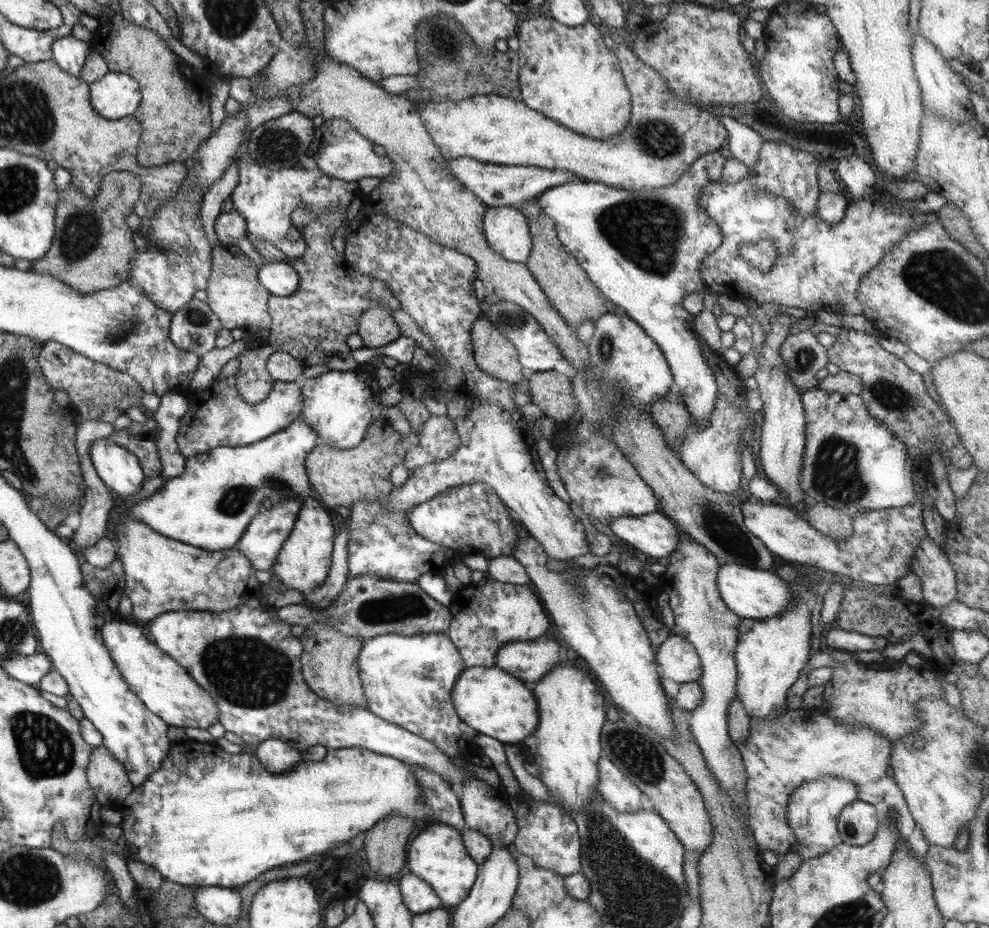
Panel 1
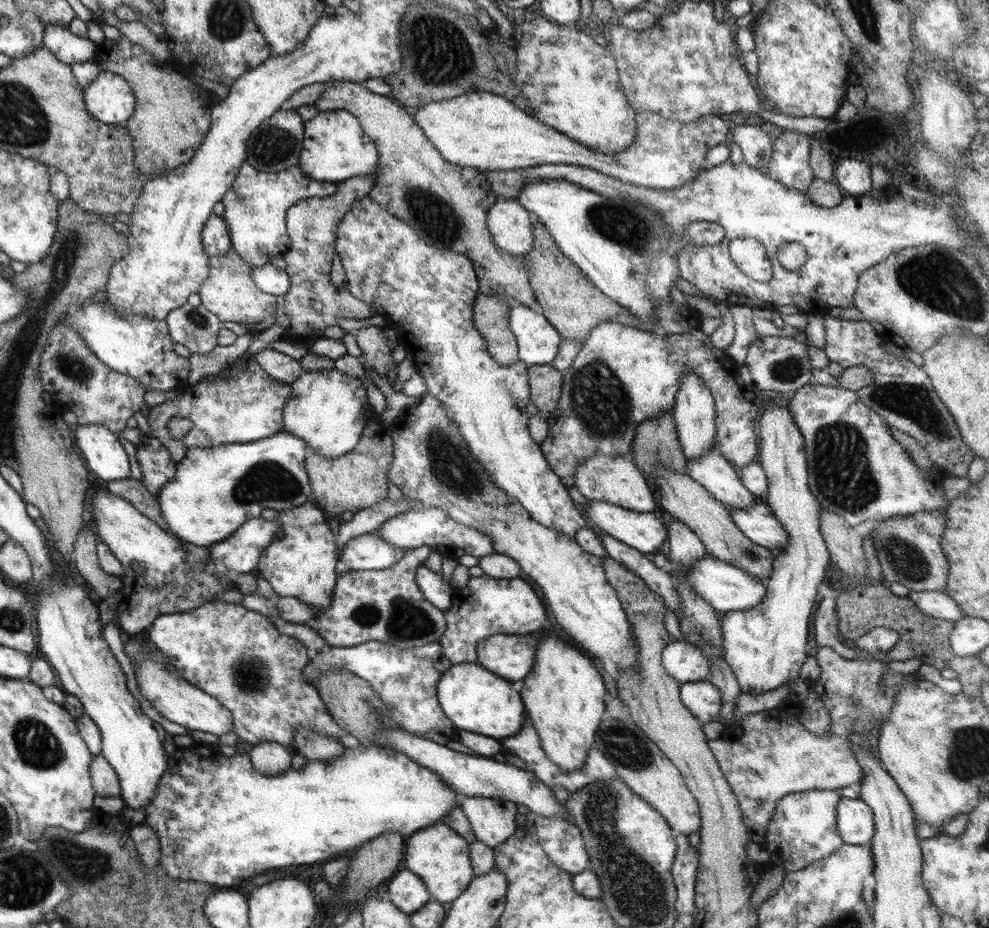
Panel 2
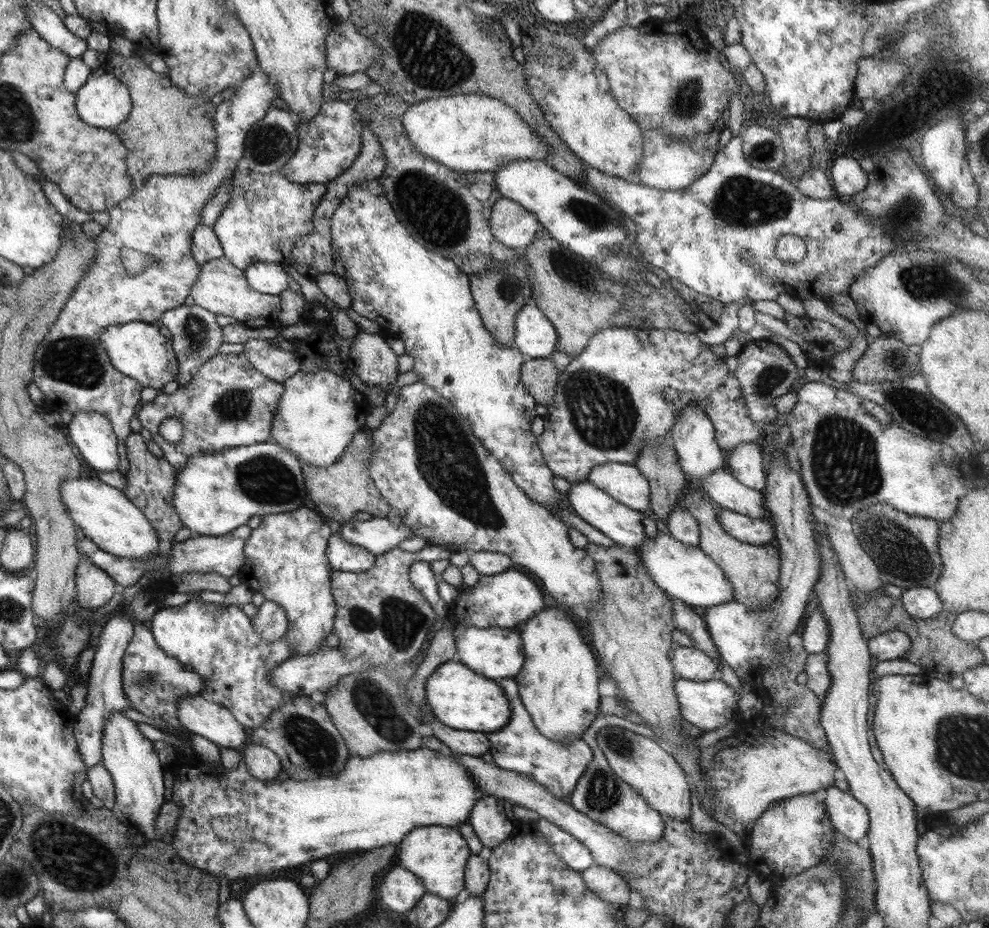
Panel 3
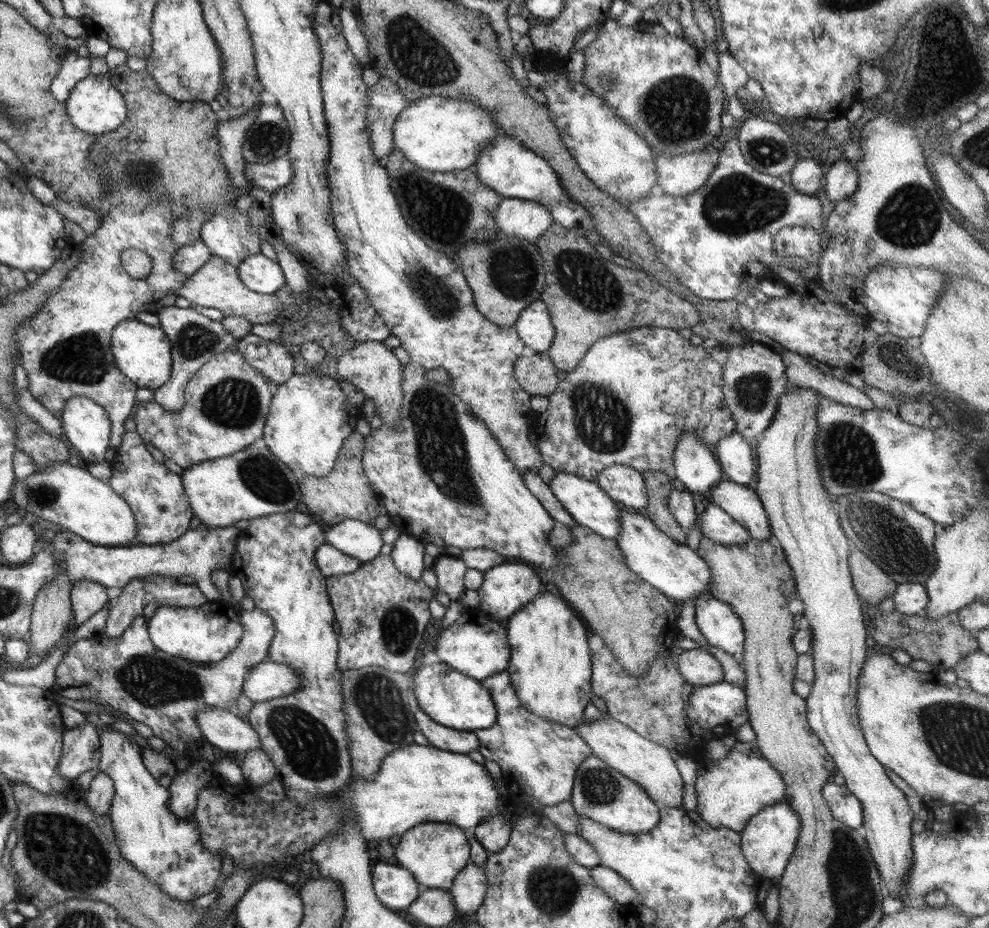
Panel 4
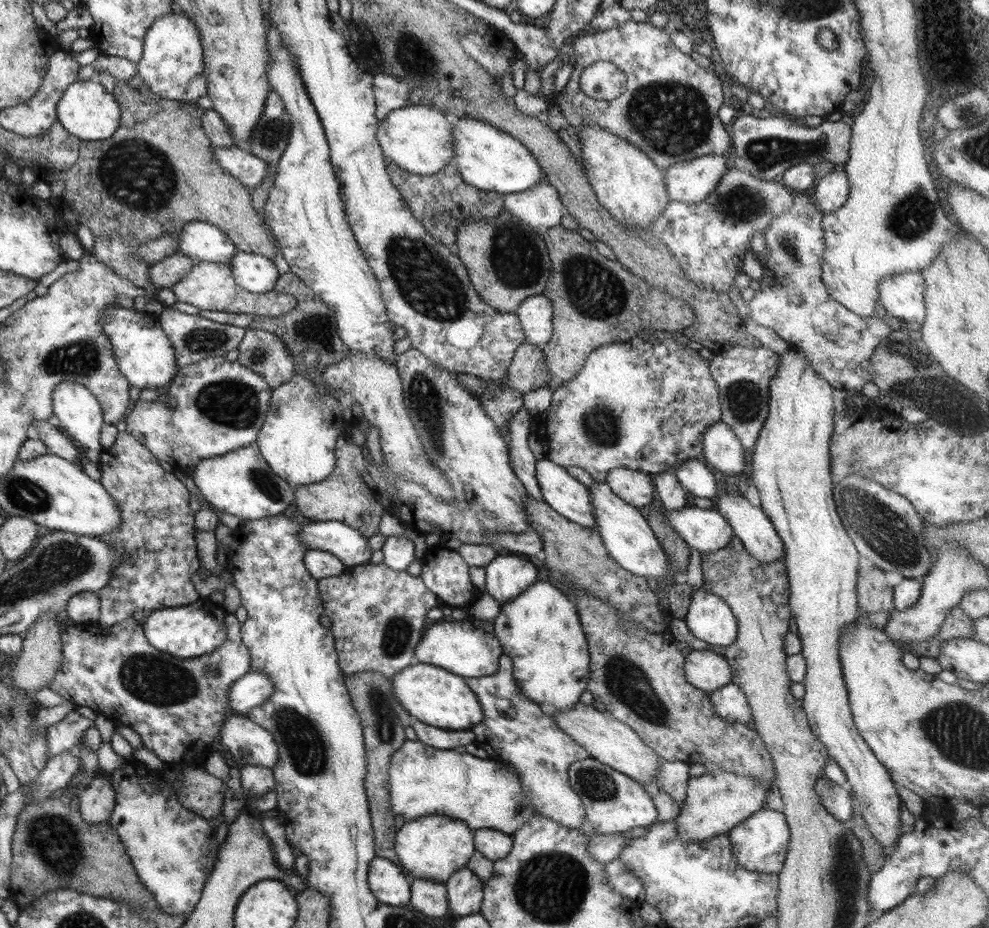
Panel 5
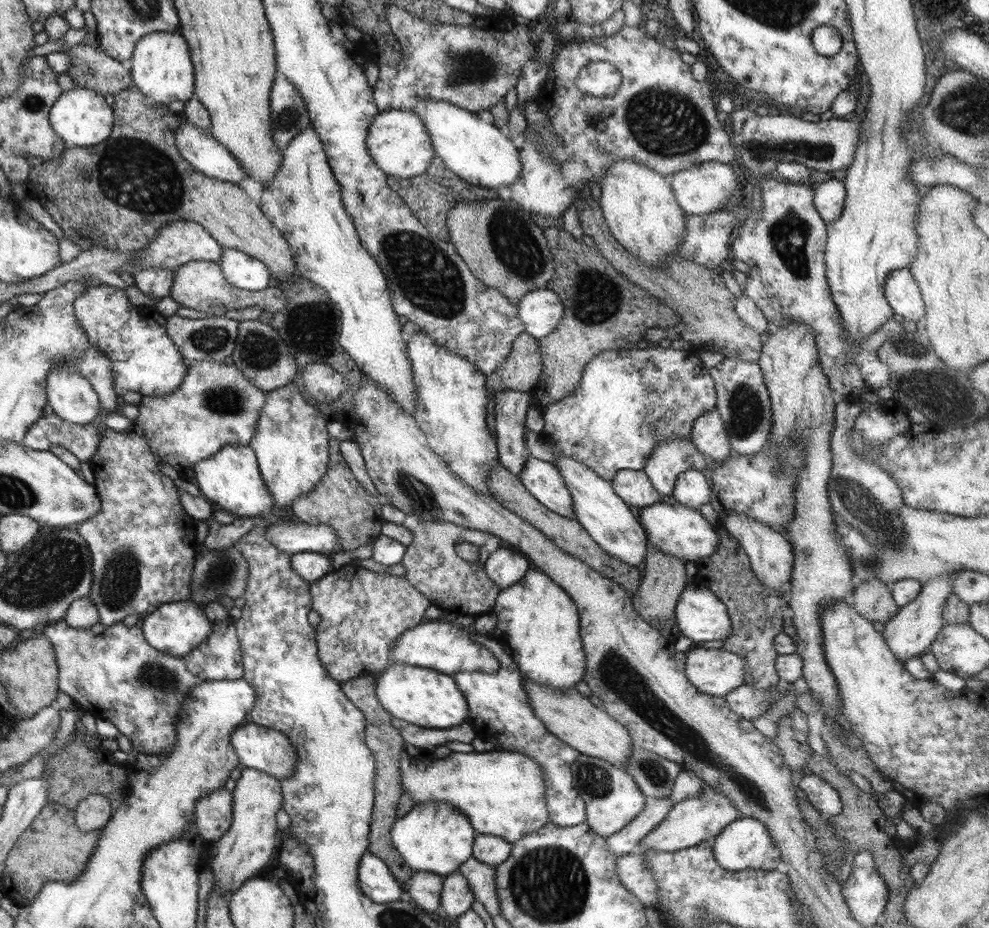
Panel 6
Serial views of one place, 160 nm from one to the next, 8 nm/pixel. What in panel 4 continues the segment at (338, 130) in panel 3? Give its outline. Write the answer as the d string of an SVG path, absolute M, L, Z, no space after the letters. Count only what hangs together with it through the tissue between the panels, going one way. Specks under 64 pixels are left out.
M284 155L267 163L246 162L244 174L253 186L273 193L277 188L290 182L293 168L288 155Z

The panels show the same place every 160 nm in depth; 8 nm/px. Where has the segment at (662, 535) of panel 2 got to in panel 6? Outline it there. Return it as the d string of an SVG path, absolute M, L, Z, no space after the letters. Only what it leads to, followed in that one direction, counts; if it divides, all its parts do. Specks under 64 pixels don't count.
M530 457L519 477L528 492L548 510L575 519L572 497L554 464Z

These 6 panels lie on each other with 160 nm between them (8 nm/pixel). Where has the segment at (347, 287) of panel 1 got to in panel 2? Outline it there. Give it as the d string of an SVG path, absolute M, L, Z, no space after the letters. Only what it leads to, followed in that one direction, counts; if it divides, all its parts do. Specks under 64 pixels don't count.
M372 175L353 176L336 183L337 189L332 196L304 199L287 210L285 223L291 249L283 257L291 285L286 295L276 296L276 323L284 330L282 341L294 343L310 353L310 342L324 338L322 330L339 326L340 317L362 320L377 315L371 304L348 294L346 286L336 288L331 280L338 223L355 200L372 190L374 183Z

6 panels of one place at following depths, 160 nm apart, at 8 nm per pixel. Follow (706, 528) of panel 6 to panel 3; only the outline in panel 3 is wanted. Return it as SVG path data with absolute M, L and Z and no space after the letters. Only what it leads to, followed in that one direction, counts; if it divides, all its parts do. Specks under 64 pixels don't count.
M721 508L717 519L732 538L750 545L765 545L775 537L775 531L765 518L754 520L749 516Z

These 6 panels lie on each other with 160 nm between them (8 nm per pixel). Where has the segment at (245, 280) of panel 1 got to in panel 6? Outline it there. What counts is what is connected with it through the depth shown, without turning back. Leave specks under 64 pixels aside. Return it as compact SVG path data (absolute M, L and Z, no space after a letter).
M204 261L186 263L175 269L169 297L174 298L181 307L192 308L202 314L213 314L215 317L249 306L260 307L266 314L271 314L284 307L287 301L285 292L276 284L261 291L247 291L233 287L224 278L218 262Z

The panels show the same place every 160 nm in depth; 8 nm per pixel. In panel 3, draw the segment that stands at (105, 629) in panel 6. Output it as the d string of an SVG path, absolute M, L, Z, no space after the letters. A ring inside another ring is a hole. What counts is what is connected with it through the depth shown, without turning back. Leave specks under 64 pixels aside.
M272 601L264 602L251 621L255 630L259 631L266 642L285 636L289 625L286 611ZM135 623L135 632L123 656L123 688L131 708L150 716L154 720L165 720L167 731L187 737L191 735L179 719L179 699L186 696L200 695L207 686L206 680L197 672L192 672L175 657L168 656L159 647L151 628L144 623Z

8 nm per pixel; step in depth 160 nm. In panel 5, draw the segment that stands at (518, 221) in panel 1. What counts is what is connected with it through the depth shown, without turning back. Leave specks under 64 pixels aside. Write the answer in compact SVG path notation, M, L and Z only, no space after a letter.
M544 178L532 188L505 195L503 208L507 208L531 229L543 233L560 225L562 204L556 188Z

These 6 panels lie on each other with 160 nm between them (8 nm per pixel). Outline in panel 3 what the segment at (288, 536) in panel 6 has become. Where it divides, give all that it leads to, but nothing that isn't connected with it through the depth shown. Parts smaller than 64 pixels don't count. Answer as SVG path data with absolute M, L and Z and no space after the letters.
M387 517L346 521L340 528L340 534L350 544L365 548L372 555L384 554L403 540L415 536L411 528L403 523L396 526Z

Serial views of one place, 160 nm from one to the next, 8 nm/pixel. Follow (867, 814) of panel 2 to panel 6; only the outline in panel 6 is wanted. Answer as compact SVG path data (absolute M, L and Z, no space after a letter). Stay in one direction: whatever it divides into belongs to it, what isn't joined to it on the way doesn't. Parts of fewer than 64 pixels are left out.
M806 772L799 776L797 786L803 790L812 806L824 816L840 815L844 810L838 791L819 776Z

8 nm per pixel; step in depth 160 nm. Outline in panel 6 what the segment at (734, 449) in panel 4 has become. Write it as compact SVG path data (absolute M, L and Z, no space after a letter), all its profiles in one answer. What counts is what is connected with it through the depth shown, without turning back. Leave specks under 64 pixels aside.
M716 409L704 412L694 420L690 437L701 452L700 454L706 457L726 462L734 454L724 419Z

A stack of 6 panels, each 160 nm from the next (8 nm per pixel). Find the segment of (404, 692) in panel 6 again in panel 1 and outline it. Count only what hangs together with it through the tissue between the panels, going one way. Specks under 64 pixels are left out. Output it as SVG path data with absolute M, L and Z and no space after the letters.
M466 667L451 690L452 704L459 719L480 734L508 744L521 744L538 724L538 707L531 685L500 668Z

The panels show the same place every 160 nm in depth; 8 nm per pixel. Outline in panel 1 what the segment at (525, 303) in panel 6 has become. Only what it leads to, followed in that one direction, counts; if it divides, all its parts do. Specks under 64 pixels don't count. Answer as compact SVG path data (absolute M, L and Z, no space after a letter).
M504 300L496 303L488 302L488 308L481 310L481 315L490 320L494 328L498 328L502 336L512 342L519 354L520 365L527 373L551 371L556 363L563 359L562 352L556 348L556 343L552 343L550 336L547 336L540 324L521 306Z

